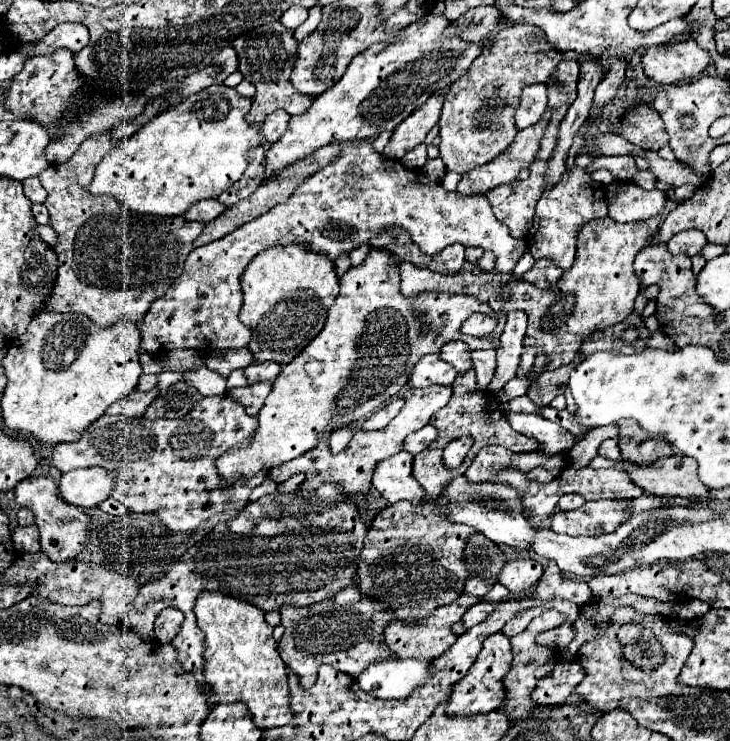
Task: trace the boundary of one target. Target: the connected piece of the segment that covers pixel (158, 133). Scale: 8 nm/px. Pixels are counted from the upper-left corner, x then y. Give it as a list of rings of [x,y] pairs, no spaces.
[[[213,85],[197,95],[191,95],[177,107],[153,117],[135,135],[121,141],[109,155],[105,155],[95,169],[89,191],[93,195],[113,195],[137,213],[153,213],[161,217],[183,215],[197,199],[217,197],[221,191],[227,191],[237,179],[241,179],[247,167],[245,153],[261,145],[259,131],[249,127],[245,121],[249,107],[251,99],[241,97],[227,85]]]

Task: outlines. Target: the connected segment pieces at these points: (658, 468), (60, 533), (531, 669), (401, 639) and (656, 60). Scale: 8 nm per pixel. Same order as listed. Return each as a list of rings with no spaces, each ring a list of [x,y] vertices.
[[[597,455],[595,459],[591,459],[589,467],[593,469],[601,469],[601,467],[615,467],[625,471],[631,481],[641,487],[645,493],[655,493],[655,495],[671,495],[671,497],[707,497],[709,489],[699,481],[697,477],[697,461],[693,457],[685,457],[685,455],[671,455],[665,459],[657,459],[651,465],[637,465],[631,461],[611,461],[607,457]]]
[[[27,477],[15,487],[15,501],[21,507],[27,507],[35,515],[35,525],[41,531],[41,551],[51,561],[73,561],[89,543],[89,515],[80,508],[57,499],[57,485],[51,477]]]
[[[545,611],[543,615],[535,617],[523,633],[511,637],[513,665],[511,665],[509,673],[505,675],[505,689],[509,691],[509,701],[505,703],[505,709],[503,709],[503,711],[505,711],[513,721],[515,721],[515,719],[521,719],[523,715],[527,715],[529,711],[535,709],[535,703],[533,703],[533,699],[531,699],[531,691],[533,691],[533,687],[537,685],[537,681],[539,681],[541,677],[545,677],[545,675],[551,673],[553,663],[555,663],[553,651],[549,651],[547,647],[537,647],[535,637],[537,637],[539,633],[547,631],[547,629],[559,627],[561,623],[565,623],[565,615],[563,615],[563,613],[559,613],[559,611]]]
[[[461,595],[459,599],[455,599],[453,603],[449,605],[443,605],[443,607],[437,607],[427,619],[421,619],[417,621],[415,625],[409,625],[405,621],[393,621],[387,629],[385,629],[385,643],[387,647],[397,653],[399,659],[419,659],[419,661],[431,661],[435,657],[439,657],[443,651],[447,651],[453,643],[455,643],[455,635],[451,631],[451,625],[463,617],[463,613],[473,605],[473,599],[471,595]]]
[[[687,37],[685,41],[671,39],[665,45],[649,47],[641,63],[645,75],[655,83],[675,85],[701,75],[711,65],[711,57],[709,51],[701,49],[693,37]]]

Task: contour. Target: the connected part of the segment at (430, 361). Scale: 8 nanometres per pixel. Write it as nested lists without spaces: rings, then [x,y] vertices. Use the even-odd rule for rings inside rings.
[[[425,355],[409,375],[411,387],[429,387],[429,385],[451,385],[457,377],[457,369],[439,359],[439,355]]]

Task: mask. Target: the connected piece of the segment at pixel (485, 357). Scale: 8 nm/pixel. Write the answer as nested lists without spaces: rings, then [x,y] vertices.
[[[473,351],[473,367],[475,367],[475,379],[477,379],[477,389],[485,391],[487,385],[491,383],[491,377],[495,373],[495,351]]]

